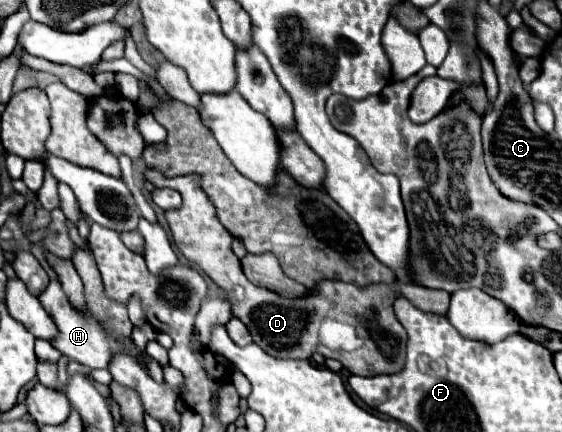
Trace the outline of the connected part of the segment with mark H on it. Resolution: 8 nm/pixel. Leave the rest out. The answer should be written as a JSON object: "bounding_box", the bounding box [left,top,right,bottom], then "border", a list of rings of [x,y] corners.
{"bounding_box":[38,280,136,368],"border":[[[52,280],[46,286],[46,290],[38,296],[38,300],[40,300],[40,304],[50,314],[50,318],[54,320],[54,324],[58,328],[58,334],[50,342],[64,356],[68,356],[68,358],[72,358],[72,360],[76,360],[76,362],[80,362],[82,366],[88,366],[88,368],[108,368],[108,364],[112,360],[112,354],[116,350],[128,352],[132,358],[136,358],[136,346],[134,346],[132,340],[114,340],[114,338],[110,338],[104,332],[104,328],[100,328],[100,324],[90,318],[90,314],[84,316],[84,314],[76,312],[74,308],[70,308],[68,298],[64,296],[64,290],[62,290],[58,280]]]}

